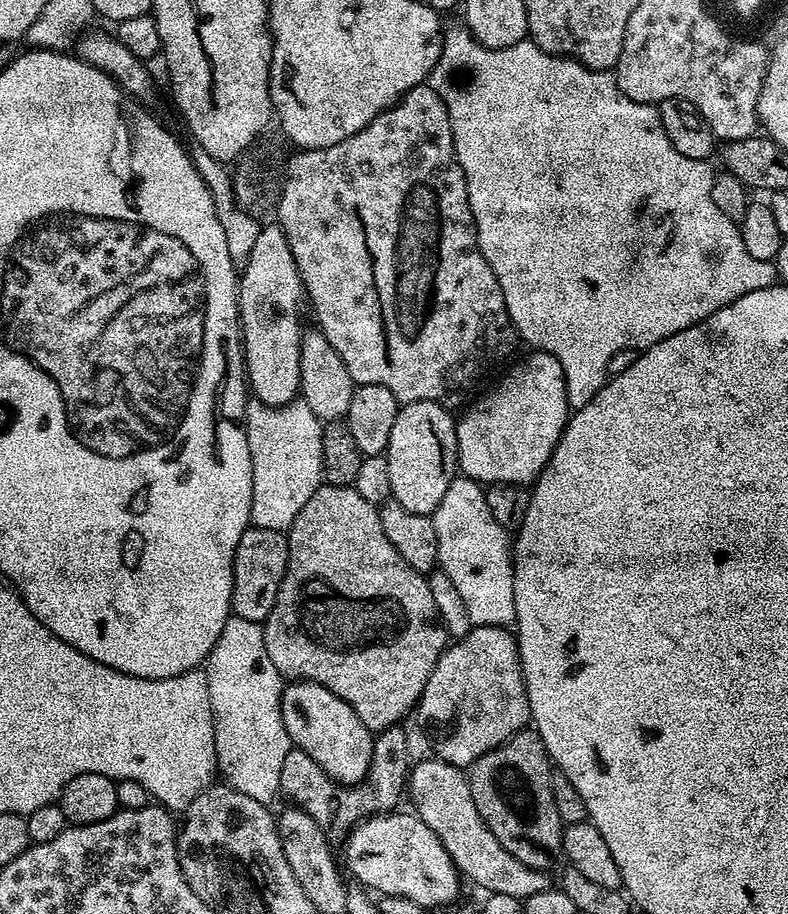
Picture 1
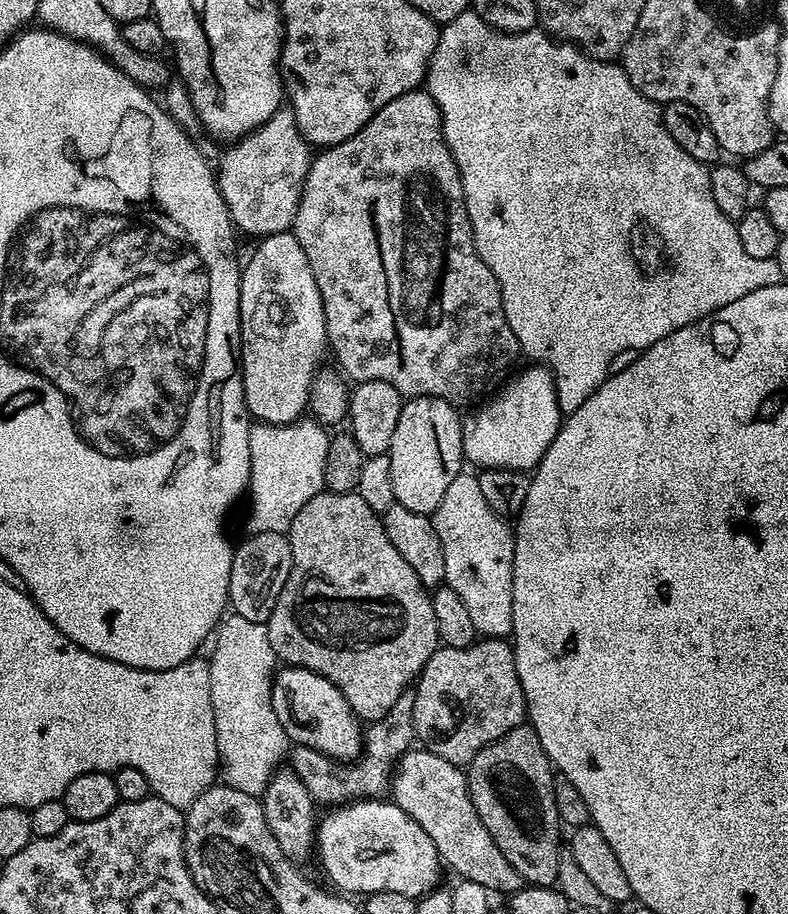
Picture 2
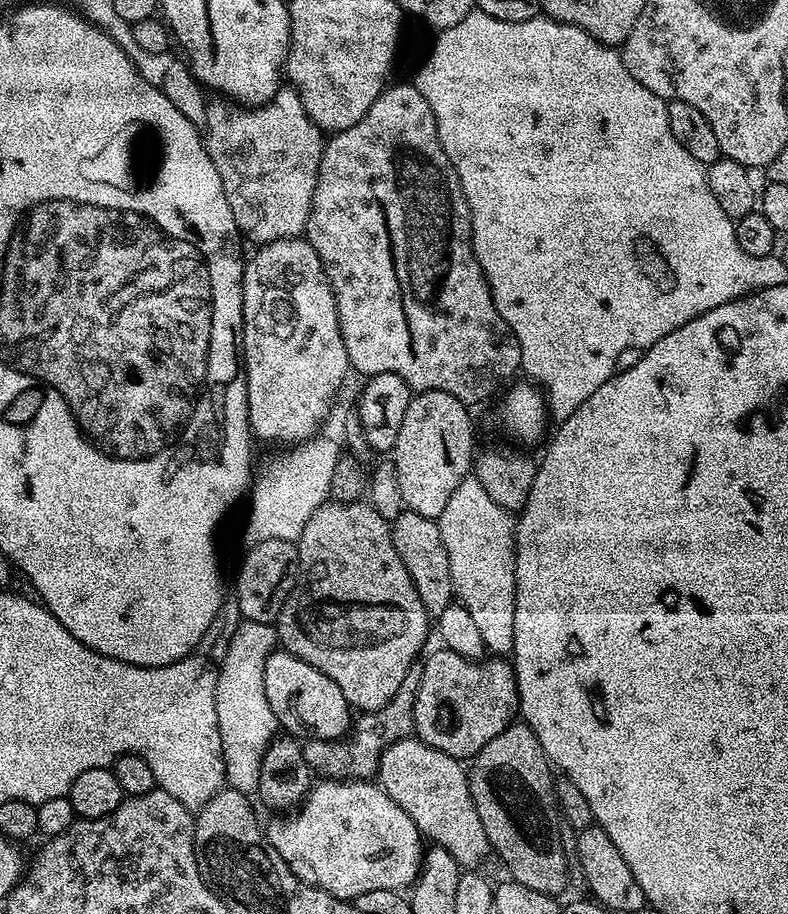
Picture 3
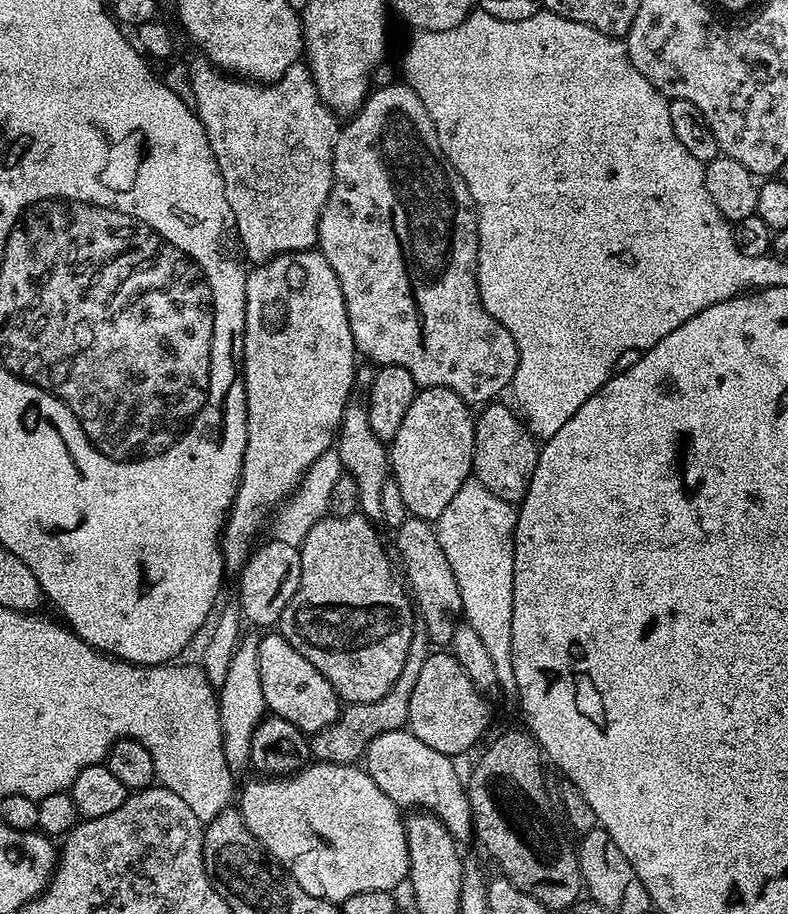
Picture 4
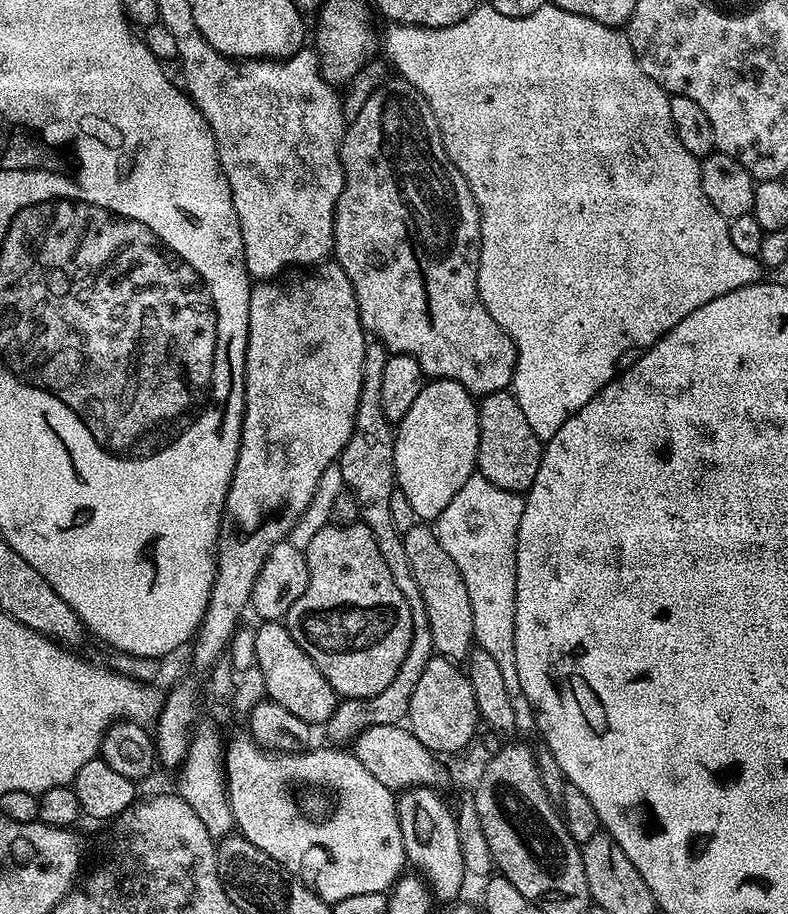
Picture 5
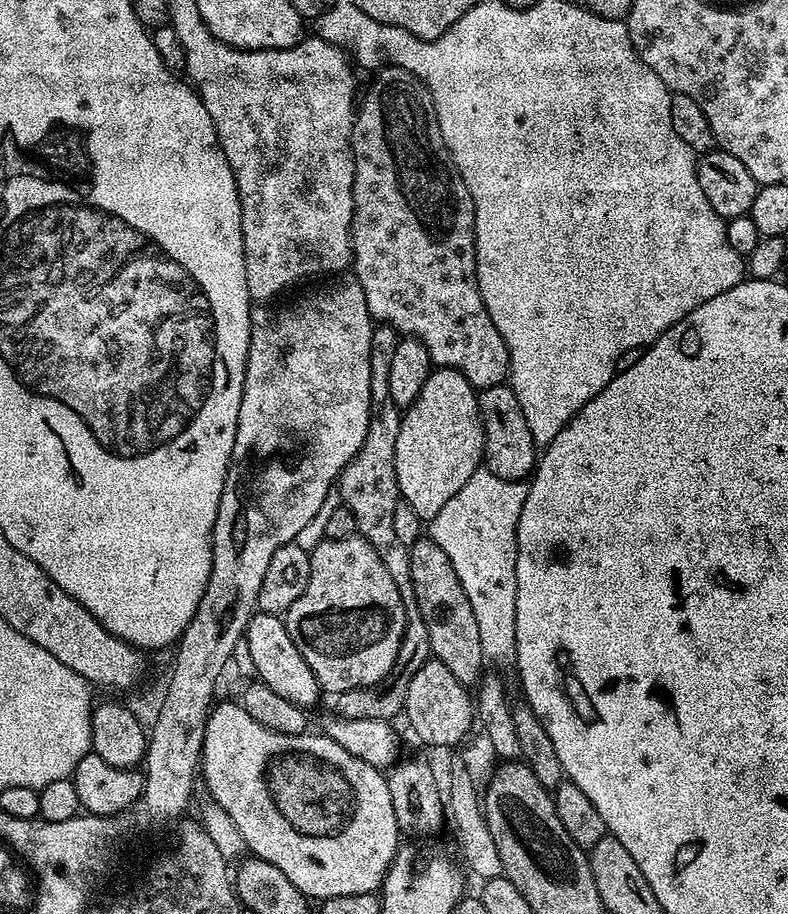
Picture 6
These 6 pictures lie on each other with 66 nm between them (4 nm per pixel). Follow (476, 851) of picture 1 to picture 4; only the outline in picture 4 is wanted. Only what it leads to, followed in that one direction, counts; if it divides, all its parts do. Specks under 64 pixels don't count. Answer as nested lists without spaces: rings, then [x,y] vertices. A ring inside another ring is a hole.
[[[399,728],[374,738],[364,754],[363,763],[370,778],[378,782],[378,790],[382,790],[382,794],[386,794],[386,798],[393,800],[401,809],[432,812],[446,826],[446,830],[450,830],[456,841],[473,839],[468,789],[452,765],[455,764],[453,757],[438,754],[438,750],[426,746],[422,738]]]

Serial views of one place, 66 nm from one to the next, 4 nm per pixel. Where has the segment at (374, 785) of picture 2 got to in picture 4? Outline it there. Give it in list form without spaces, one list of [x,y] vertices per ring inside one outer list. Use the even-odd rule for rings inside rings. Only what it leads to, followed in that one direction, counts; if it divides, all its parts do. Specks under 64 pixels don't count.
[[[417,623],[412,630],[412,645],[406,654],[406,666],[402,666],[402,674],[398,674],[391,690],[382,698],[378,698],[378,702],[348,704],[341,711],[336,723],[326,726],[311,737],[311,755],[325,764],[356,764],[363,761],[364,754],[374,738],[378,738],[383,732],[404,728],[410,714],[410,694],[414,694],[418,674],[422,671],[422,662],[426,662],[429,654],[430,641],[426,634],[426,626]]]

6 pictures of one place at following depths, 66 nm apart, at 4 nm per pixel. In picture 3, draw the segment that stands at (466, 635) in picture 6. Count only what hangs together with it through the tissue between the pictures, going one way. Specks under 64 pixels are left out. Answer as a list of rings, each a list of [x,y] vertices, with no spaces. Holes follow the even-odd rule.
[[[405,510],[398,514],[398,518],[391,520],[390,527],[394,550],[398,550],[398,558],[402,558],[402,566],[406,566],[414,582],[414,590],[418,590],[418,598],[422,598],[422,606],[428,611],[429,617],[440,617],[442,610],[454,603],[454,593],[450,578],[450,558],[446,558],[446,546],[442,543],[439,523],[422,514]]]

